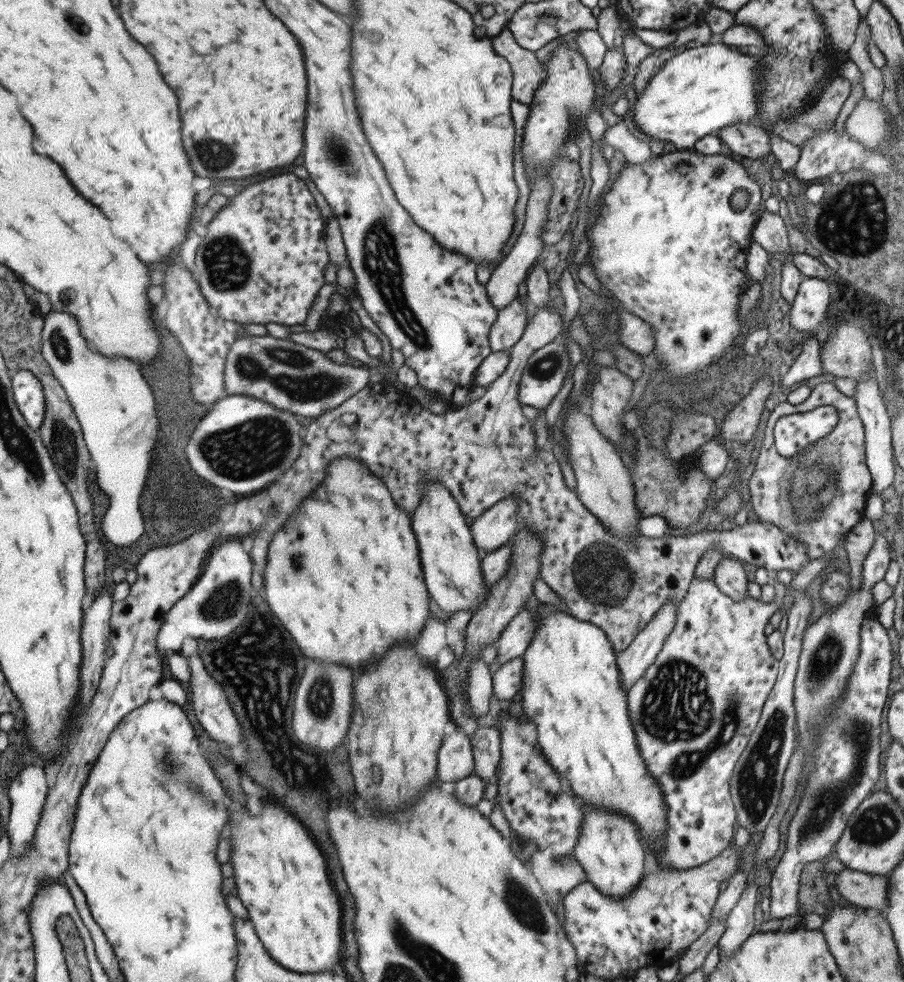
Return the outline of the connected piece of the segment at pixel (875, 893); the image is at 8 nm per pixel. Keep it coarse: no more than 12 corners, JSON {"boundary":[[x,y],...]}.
{"boundary":[[845,868],[834,884],[844,900],[881,912],[888,875]]}

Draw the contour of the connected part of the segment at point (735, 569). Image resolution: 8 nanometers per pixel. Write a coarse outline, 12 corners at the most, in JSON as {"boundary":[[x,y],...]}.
{"boundary":[[721,557],[711,579],[732,601],[751,596],[745,570]]}

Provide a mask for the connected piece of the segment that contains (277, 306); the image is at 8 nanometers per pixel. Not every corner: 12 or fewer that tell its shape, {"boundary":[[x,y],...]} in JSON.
{"boundary":[[304,181],[206,224],[199,292],[229,325],[303,323],[330,262]]}

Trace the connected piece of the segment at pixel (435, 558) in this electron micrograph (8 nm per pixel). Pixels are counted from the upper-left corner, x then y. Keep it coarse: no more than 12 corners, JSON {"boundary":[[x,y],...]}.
{"boundary":[[427,482],[410,527],[432,607],[477,612],[490,586],[453,497]]}

